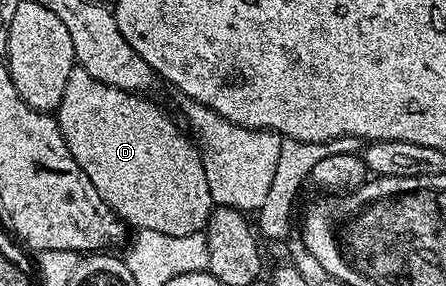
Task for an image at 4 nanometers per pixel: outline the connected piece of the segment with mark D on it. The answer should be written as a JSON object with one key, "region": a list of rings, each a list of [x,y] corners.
{"region":[[[74,68],[64,86],[64,99],[60,99],[56,120],[62,137],[72,151],[72,159],[80,163],[84,175],[96,191],[112,207],[112,211],[135,230],[149,229],[161,234],[184,236],[201,233],[206,228],[211,209],[215,208],[208,191],[208,175],[204,175],[201,152],[189,136],[178,130],[178,125],[146,95],[129,93],[92,79],[88,71]]]}

